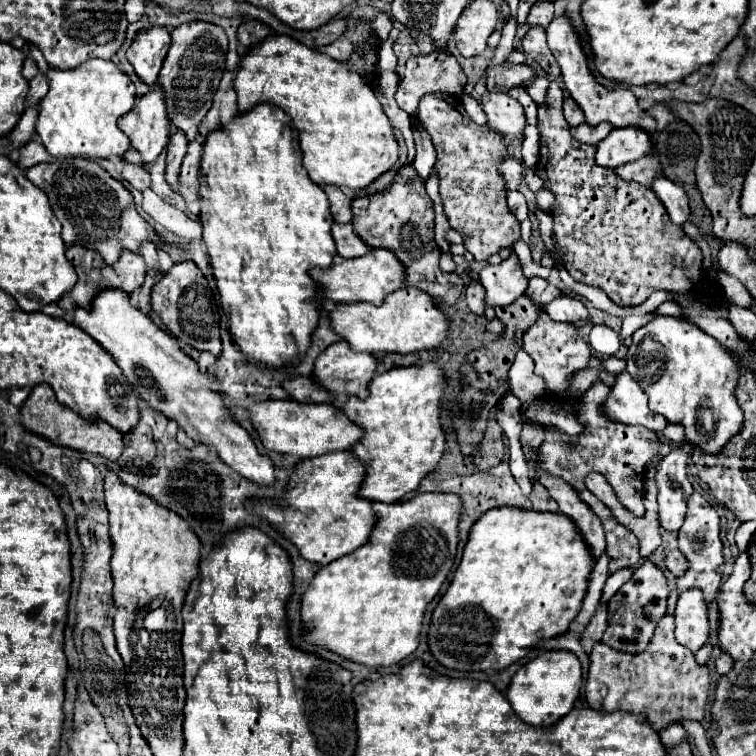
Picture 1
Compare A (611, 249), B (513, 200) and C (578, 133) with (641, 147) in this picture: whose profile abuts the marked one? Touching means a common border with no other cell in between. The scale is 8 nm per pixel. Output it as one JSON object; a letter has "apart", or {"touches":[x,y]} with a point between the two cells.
{"A":{"touches":[600,165]},"B":"apart","C":{"touches":[605,137]}}

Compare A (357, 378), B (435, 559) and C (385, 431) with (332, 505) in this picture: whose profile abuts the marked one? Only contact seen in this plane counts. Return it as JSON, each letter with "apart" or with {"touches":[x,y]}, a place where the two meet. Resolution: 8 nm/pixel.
{"A":"apart","B":{"touches":[362,544]},"C":{"touches":[364,478]}}

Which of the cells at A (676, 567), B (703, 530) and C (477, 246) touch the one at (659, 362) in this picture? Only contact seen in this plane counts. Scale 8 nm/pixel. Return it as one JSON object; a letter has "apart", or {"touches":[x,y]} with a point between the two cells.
{"A":"apart","B":"apart","C":"apart"}

